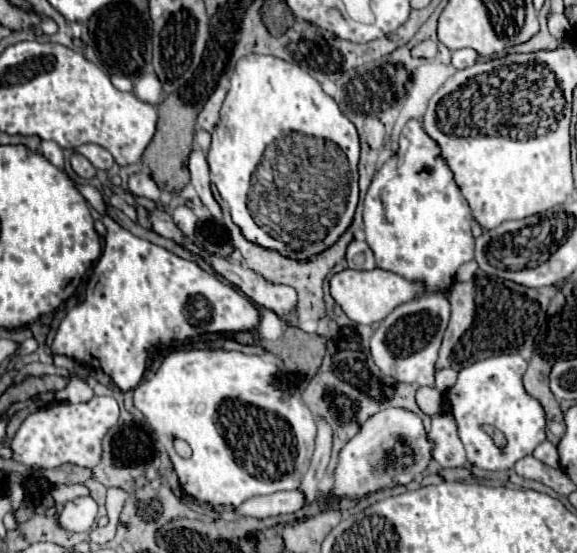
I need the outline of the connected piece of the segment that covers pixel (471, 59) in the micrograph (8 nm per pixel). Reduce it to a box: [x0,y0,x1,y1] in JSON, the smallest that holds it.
[451,49,479,69]

